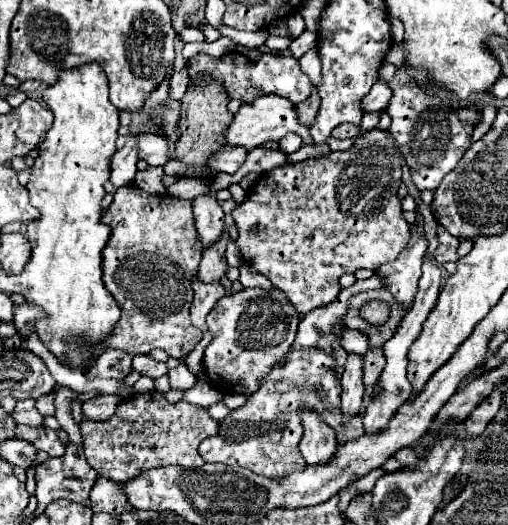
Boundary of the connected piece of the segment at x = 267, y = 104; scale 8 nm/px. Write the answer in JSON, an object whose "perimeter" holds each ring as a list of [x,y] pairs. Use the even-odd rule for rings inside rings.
{"perimeter":[[[264,95],[262,99],[250,103],[250,105],[242,105],[236,115],[234,121],[230,123],[228,131],[226,131],[226,139],[230,145],[242,145],[246,149],[254,149],[266,141],[278,141],[282,139],[282,135],[286,133],[294,133],[300,135],[304,145],[313,144],[313,139],[307,128],[300,125],[298,115],[296,115],[296,105],[292,105],[292,101],[284,99],[284,97],[276,97],[276,95]],[[274,115],[276,115],[276,135],[274,135]]]}

